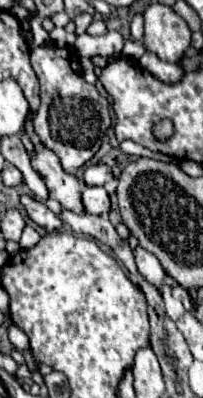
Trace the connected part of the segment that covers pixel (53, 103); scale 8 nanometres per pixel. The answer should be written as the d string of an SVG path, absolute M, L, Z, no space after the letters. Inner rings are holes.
M42 46L30 52L30 62L32 68L40 80L40 88L42 88L42 102L40 108L36 112L34 118L34 132L38 134L42 146L46 146L48 150L52 150L58 158L62 168L68 174L76 174L78 168L82 168L100 148L100 138L102 134L108 130L110 126L110 112L108 112L108 102L106 98L102 98L96 90L96 86L88 84L82 74L80 74L80 66L78 66L78 58L68 50L68 48L58 48L58 46Z

